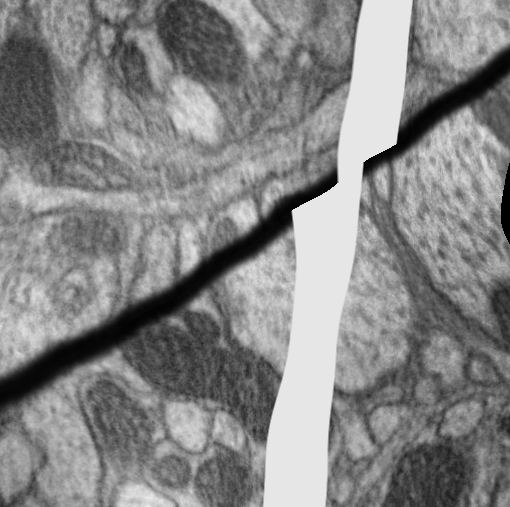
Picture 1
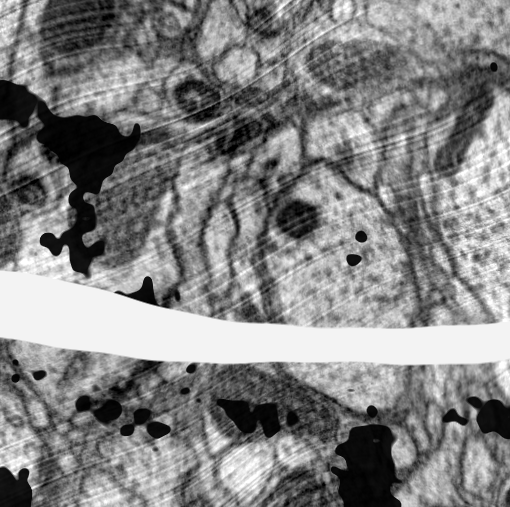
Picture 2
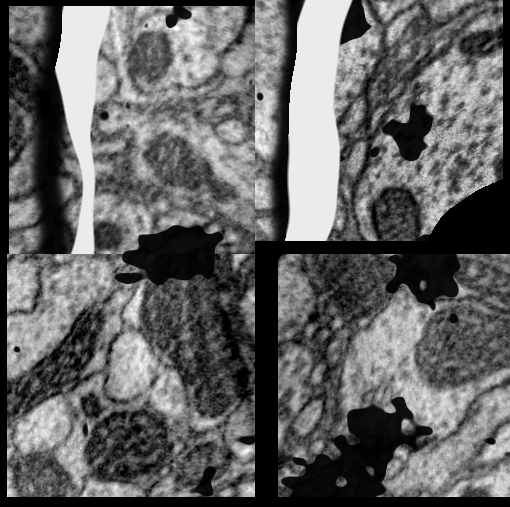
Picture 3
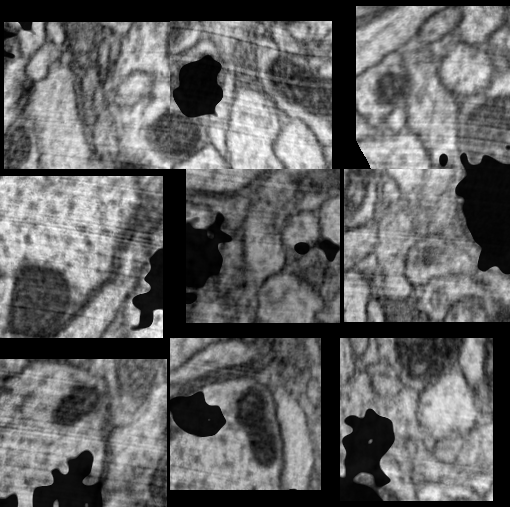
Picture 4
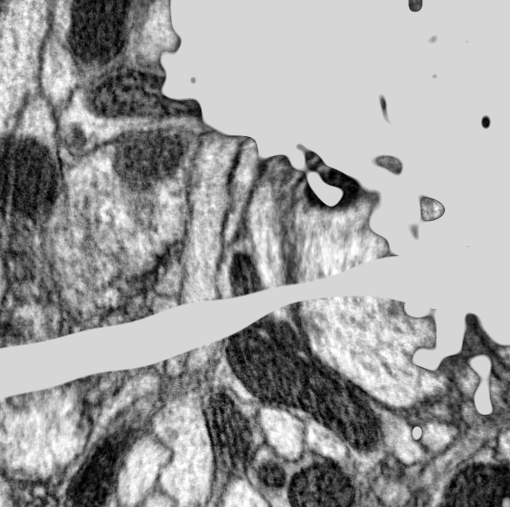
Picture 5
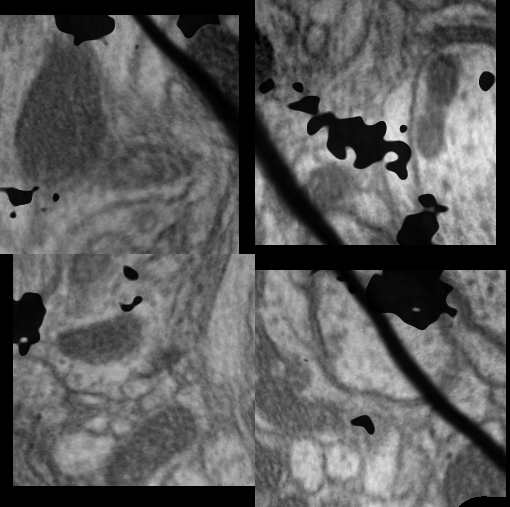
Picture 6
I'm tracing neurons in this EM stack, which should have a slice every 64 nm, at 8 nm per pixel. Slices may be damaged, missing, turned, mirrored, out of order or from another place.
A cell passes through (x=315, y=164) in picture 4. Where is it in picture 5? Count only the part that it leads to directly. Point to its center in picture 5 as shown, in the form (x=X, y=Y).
(x=139, y=473)

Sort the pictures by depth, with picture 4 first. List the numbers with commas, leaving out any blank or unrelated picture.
4, 6, 1, 5, 3, 2

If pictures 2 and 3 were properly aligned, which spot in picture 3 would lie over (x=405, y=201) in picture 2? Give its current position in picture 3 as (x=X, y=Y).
(x=408, y=48)

